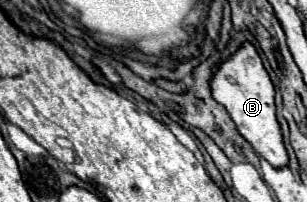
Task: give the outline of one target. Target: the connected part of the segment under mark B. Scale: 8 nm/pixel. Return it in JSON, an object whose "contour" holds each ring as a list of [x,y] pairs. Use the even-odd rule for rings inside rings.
{"contour":[[[244,42],[224,62],[216,64],[210,78],[210,90],[212,90],[212,98],[226,108],[238,132],[252,144],[256,154],[266,158],[274,168],[282,168],[288,164],[288,152],[284,148],[282,130],[276,120],[274,86],[252,42]]]}

